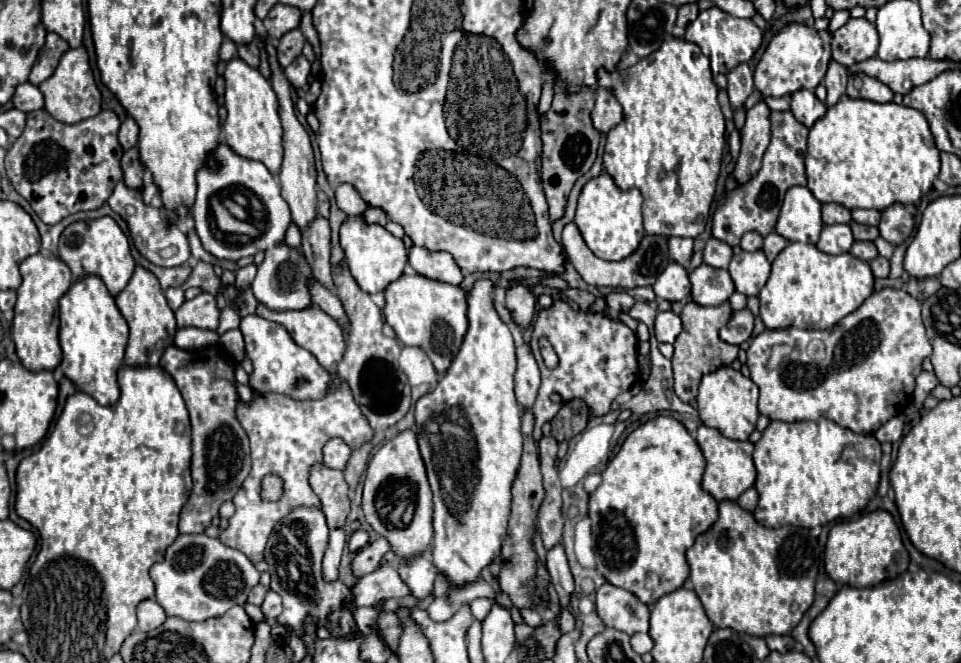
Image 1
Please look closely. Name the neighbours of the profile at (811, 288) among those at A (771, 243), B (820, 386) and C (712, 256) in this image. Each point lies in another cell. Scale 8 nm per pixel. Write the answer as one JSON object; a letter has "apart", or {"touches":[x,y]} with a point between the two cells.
{"A":{"touches":[780,251]},"B":{"touches":[819,329]},"C":"apart"}

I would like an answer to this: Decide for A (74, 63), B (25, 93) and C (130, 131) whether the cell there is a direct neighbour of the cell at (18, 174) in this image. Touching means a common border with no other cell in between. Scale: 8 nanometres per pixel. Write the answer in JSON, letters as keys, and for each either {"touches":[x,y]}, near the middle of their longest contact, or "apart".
{"A":{"touches":[69,123]},"B":{"touches":[35,110]},"C":{"touches":[118,137]}}

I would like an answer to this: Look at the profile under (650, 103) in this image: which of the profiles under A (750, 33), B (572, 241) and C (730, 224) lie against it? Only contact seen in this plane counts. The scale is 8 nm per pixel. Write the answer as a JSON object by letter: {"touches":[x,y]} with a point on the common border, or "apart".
{"A":{"touches":[709,61]},"B":{"touches":[657,235]},"C":{"touches":[712,210]}}

